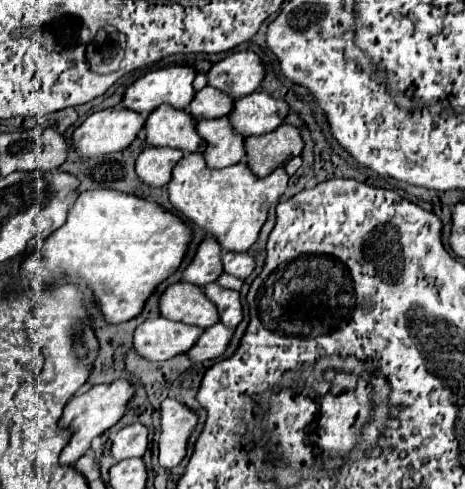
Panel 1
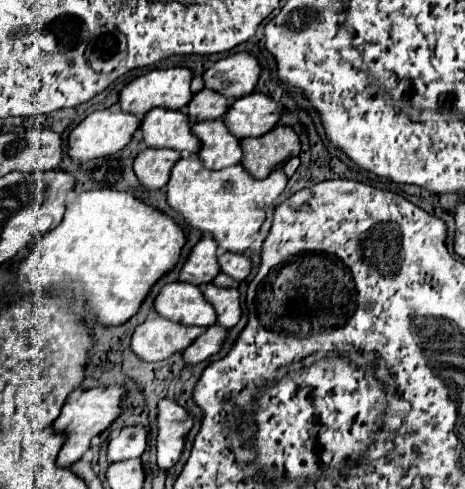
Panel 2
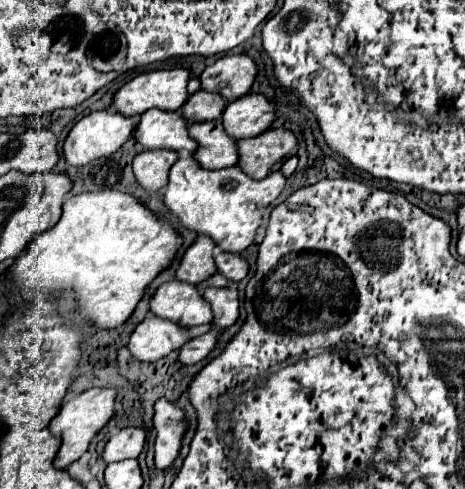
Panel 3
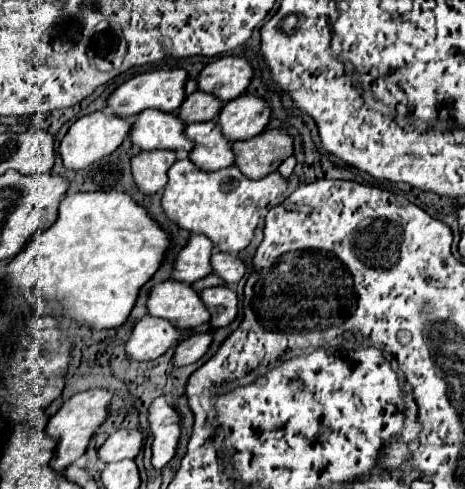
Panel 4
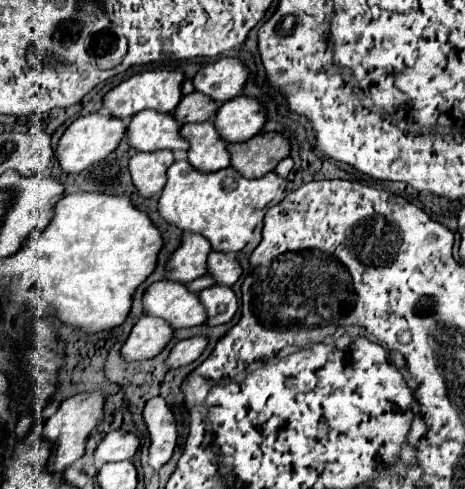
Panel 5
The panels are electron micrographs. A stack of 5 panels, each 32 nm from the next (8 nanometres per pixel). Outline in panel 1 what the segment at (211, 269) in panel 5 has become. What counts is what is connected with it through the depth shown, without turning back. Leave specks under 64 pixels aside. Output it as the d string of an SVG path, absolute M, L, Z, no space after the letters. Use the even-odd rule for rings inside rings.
M238 252L224 254L222 264L224 264L224 272L228 272L228 274L232 274L236 278L248 278L256 268L256 262L254 262L252 256L238 254Z

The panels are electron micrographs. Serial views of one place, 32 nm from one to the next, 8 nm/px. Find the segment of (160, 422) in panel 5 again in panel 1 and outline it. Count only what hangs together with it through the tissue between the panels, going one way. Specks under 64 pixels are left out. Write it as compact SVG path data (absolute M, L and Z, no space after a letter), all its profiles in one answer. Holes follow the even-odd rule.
M166 398L162 402L162 434L160 434L160 466L178 466L186 456L188 438L198 424L198 414L186 404Z

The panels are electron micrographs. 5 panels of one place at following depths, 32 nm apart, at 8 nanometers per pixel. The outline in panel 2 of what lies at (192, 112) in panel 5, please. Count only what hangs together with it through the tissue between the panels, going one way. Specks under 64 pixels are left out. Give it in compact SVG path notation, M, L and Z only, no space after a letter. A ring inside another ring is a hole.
M200 90L198 94L192 96L190 104L184 108L184 112L190 116L192 124L194 122L202 122L202 120L214 120L214 118L222 118L230 108L228 98L224 98L222 94L218 94L216 90Z

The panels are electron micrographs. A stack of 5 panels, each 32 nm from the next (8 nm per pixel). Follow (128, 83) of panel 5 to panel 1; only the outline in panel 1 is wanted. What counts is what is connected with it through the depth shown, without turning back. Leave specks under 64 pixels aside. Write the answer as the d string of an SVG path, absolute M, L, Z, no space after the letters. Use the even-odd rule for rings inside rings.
M168 66L168 68L160 68L160 70L152 70L148 74L144 74L142 78L138 78L124 94L124 106L140 112L142 116L148 116L152 110L156 110L160 104L170 104L174 108L188 108L188 104L194 98L194 82L196 78L196 70L192 66Z

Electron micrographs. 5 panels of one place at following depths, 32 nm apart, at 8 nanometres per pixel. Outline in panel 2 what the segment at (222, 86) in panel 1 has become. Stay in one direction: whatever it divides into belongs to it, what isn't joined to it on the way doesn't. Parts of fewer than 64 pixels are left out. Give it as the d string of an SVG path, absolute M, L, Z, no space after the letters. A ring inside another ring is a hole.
M248 52L230 54L204 72L206 88L220 92L228 100L236 100L242 98L244 94L250 94L256 88L258 78L260 64L256 56Z

